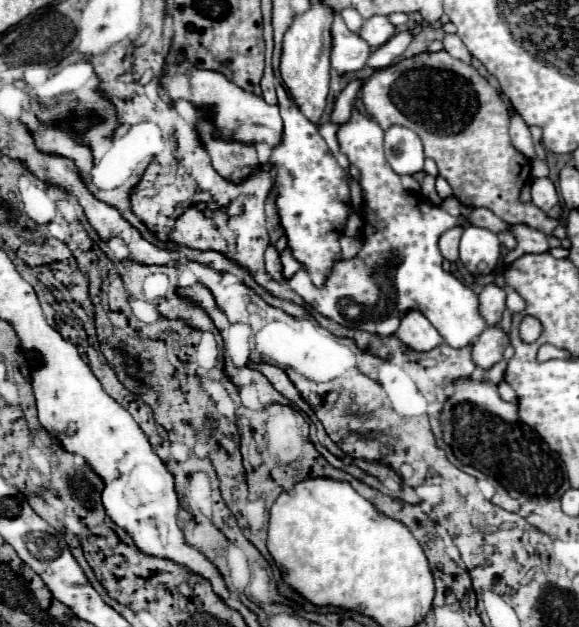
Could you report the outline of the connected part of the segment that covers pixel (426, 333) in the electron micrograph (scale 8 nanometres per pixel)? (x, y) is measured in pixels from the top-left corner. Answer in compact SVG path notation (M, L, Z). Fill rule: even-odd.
M410 310L402 318L402 324L396 330L396 336L412 350L422 350L422 352L444 344L444 338L440 336L440 332L430 324L430 320L420 310Z

